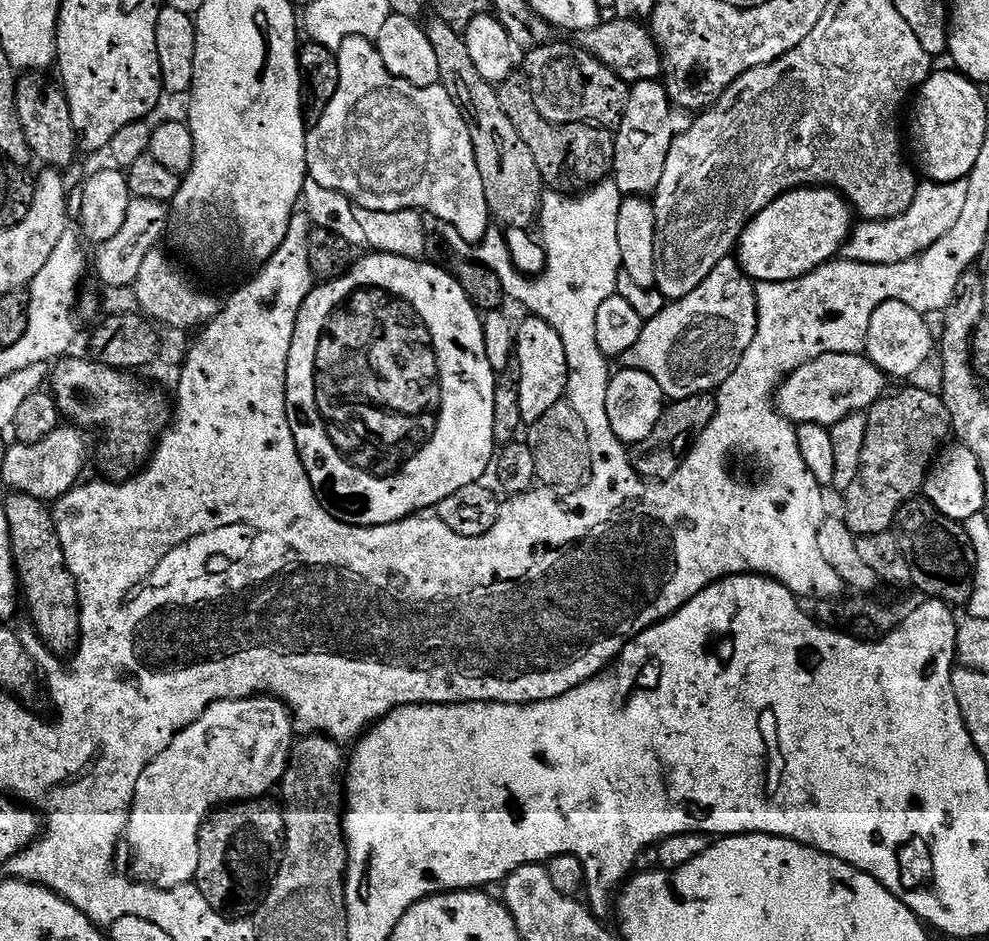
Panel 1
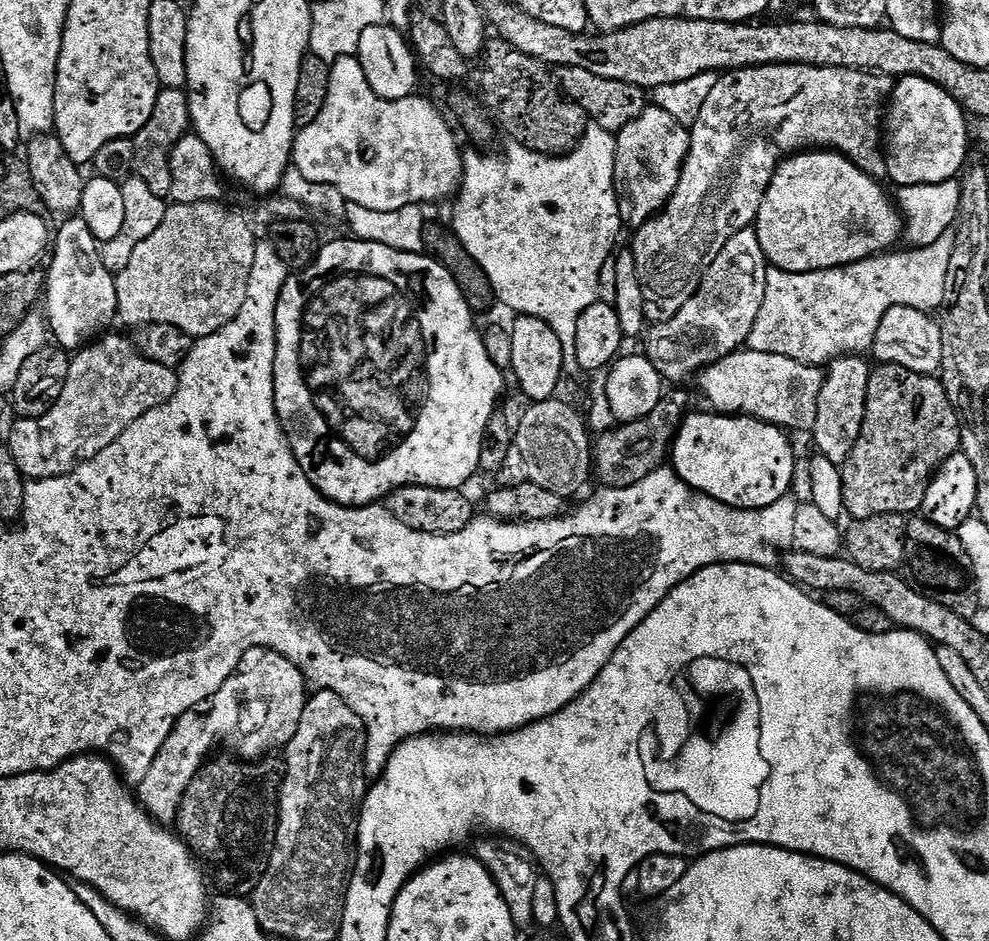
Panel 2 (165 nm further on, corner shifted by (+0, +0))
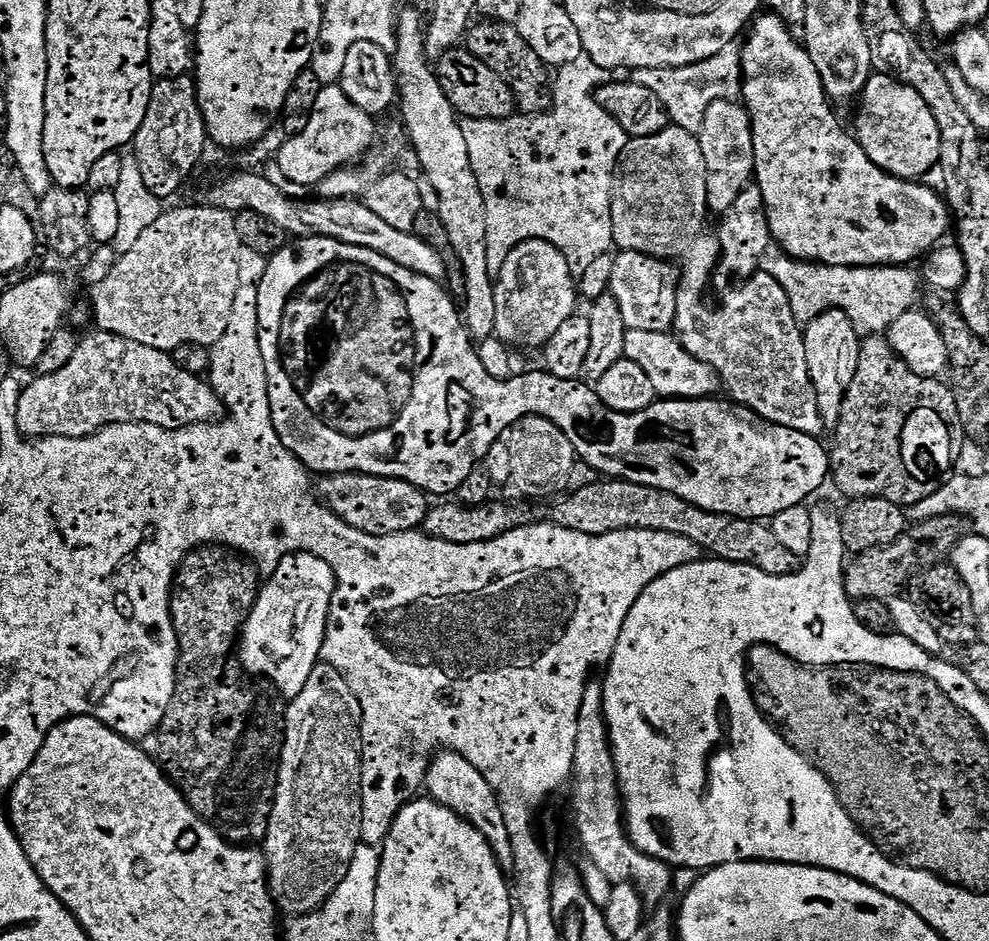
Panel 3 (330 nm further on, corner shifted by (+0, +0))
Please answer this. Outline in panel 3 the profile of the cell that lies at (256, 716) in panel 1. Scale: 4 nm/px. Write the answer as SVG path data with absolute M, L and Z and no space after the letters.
M296 552L282 558L280 565L263 581L256 604L238 637L238 664L249 677L265 676L272 680L271 687L281 697L302 694L302 686L310 678L316 665L321 663L320 651L328 629L328 615L332 609L332 596L336 593L336 572L322 558L309 552Z

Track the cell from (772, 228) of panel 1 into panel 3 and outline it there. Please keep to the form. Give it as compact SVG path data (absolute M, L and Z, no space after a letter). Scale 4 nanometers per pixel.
M761 15L755 21L754 26L758 30L743 53L742 94L745 99L748 98L746 104L750 109L756 137L756 175L754 180L764 199L764 209L768 215L768 225L772 231L773 241L778 245L778 248L780 244L779 251L794 257L795 260L806 260L814 264L829 264L830 266L846 266L847 268L908 266L913 263L911 260L916 260L921 255L920 260L925 254L932 252L944 240L942 238L948 232L950 208L942 199L941 193L927 183L902 180L900 177L892 176L888 172L883 172L878 166L874 166L874 162L870 162L866 150L862 150L855 135L849 129L847 132L840 125L840 120L836 117L831 102L828 101L828 92L824 89L825 77L821 76L818 66L814 66L807 47L799 39L796 41L792 37L793 29L789 25L771 15L768 15L769 17L763 16Z

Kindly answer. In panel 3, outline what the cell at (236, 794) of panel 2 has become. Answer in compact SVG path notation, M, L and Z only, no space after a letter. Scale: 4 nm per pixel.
M205 546L192 555L186 557L178 573L178 591L174 596L174 619L178 625L182 655L176 682L176 697L172 699L172 707L164 716L158 733L162 740L162 750L158 763L170 777L173 784L179 788L186 802L211 828L215 828L225 841L237 846L256 846L263 841L265 832L268 831L268 819L272 813L272 804L276 800L276 779L280 773L280 755L284 749L284 714L286 704L279 695L268 692L255 692L244 685L245 677L238 667L238 637L248 621L248 615L256 604L257 595L262 587L262 576L251 560L229 550L223 546Z

